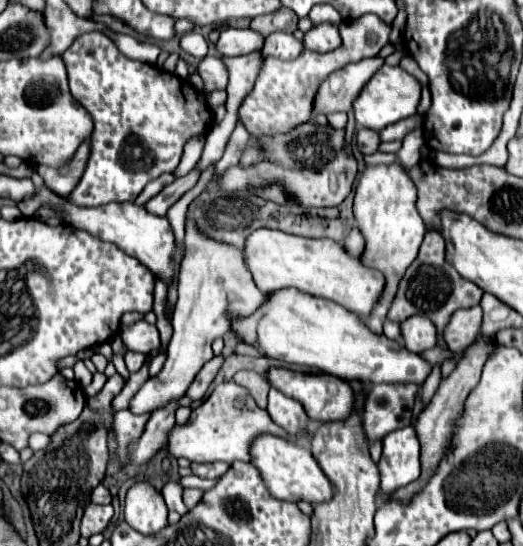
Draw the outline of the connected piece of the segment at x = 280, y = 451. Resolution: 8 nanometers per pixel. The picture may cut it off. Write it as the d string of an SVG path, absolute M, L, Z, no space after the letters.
M261 437L253 441L253 465L257 465L261 477L265 477L269 493L281 501L307 501L315 505L333 497L331 481L325 477L323 469L305 445L293 445L291 441L281 441L281 437Z

